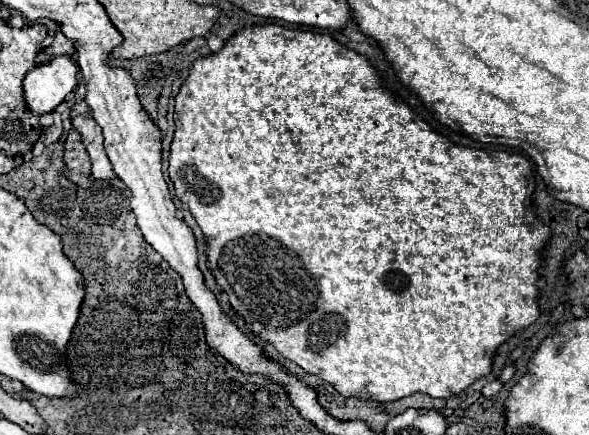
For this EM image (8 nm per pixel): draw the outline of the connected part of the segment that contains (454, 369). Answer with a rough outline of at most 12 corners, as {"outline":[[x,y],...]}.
{"outline":[[243,28],[169,178],[263,342],[449,398],[539,318],[522,153]]}

